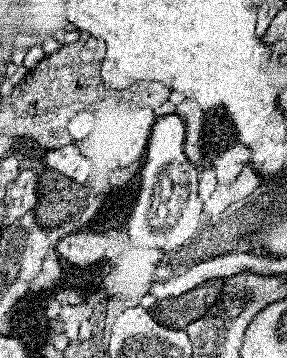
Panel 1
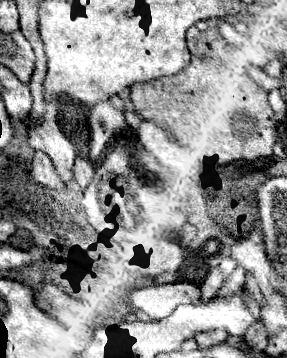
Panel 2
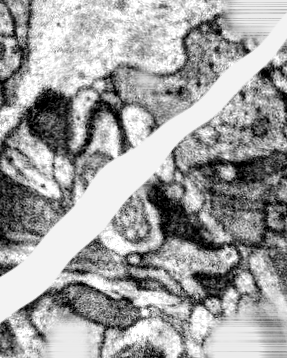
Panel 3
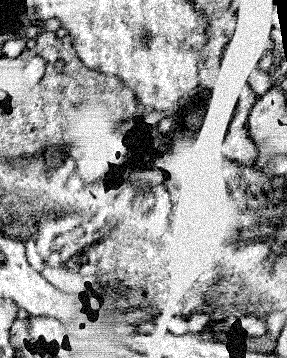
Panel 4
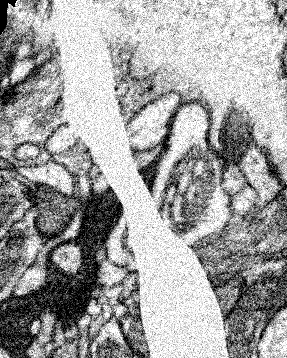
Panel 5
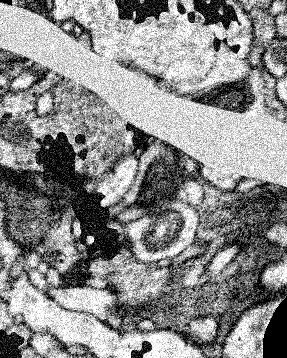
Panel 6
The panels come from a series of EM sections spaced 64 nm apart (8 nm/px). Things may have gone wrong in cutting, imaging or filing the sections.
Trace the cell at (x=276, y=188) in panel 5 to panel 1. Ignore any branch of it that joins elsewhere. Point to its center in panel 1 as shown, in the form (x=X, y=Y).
(x=232, y=162)

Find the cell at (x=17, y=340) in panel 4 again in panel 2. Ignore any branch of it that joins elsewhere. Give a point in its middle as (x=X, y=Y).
(x=256, y=336)

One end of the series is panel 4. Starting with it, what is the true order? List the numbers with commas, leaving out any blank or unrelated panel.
4, 6, 2, 3, 1, 5

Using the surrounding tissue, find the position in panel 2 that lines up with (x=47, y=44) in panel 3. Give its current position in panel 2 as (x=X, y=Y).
(x=57, y=46)

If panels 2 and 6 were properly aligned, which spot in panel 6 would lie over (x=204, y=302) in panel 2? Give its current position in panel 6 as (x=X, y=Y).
(x=63, y=308)

